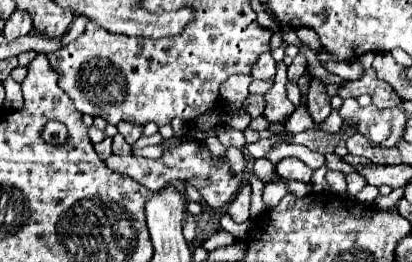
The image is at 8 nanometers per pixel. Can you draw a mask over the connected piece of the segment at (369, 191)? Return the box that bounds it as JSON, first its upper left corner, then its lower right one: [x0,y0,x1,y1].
[357,184,379,206]

